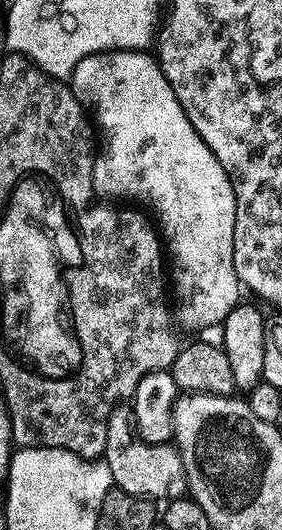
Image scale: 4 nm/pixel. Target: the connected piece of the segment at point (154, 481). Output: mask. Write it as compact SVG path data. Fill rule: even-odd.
M132 406L114 407L107 425L107 445L103 456L105 464L111 469L114 488L154 501L160 500L160 495L169 497L174 492L184 492L185 470L181 468L181 458L176 446L169 443L145 443L135 437L131 430L133 426ZM173 487L177 491L173 491Z

